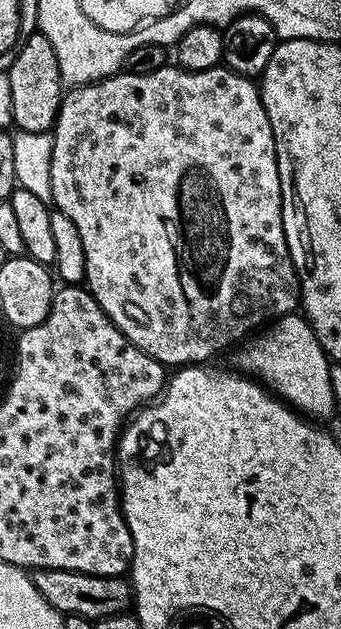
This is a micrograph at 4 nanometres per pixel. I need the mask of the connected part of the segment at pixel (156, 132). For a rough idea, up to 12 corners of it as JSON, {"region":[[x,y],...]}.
{"region":[[225,66],[63,95],[53,207],[132,346],[299,307],[272,122]]}

